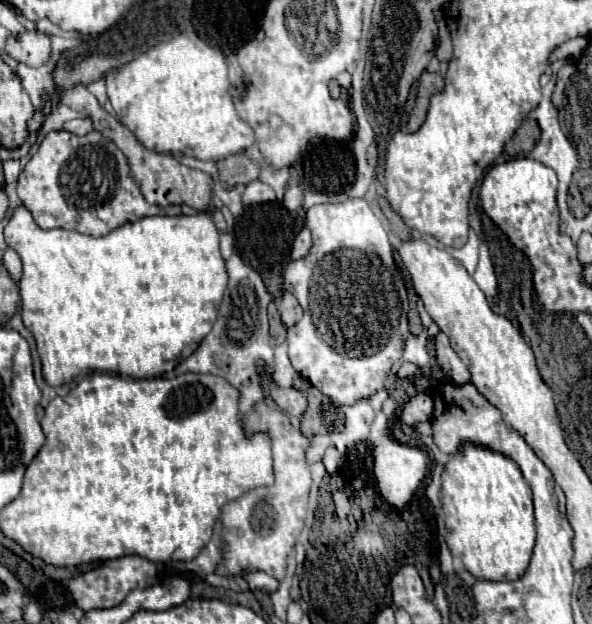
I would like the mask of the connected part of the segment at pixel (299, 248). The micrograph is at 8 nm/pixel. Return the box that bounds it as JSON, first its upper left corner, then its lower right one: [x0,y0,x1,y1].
[291,229,311,259]

